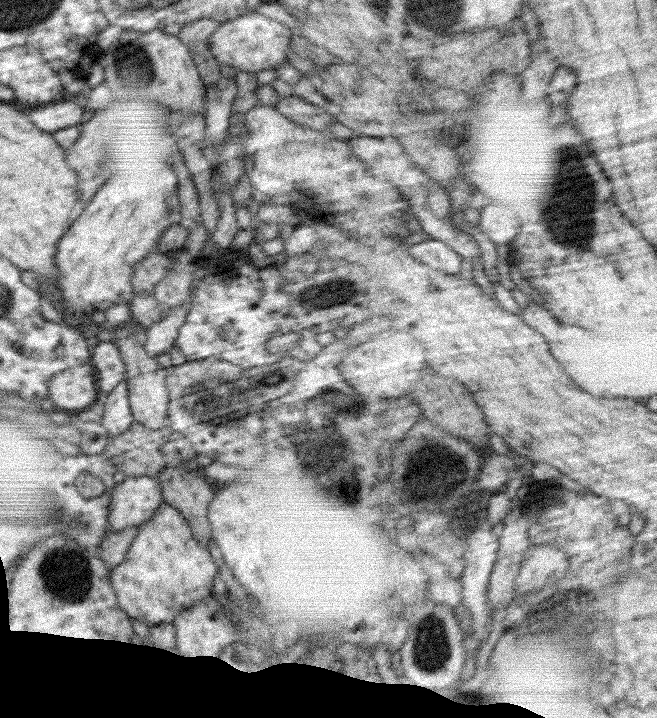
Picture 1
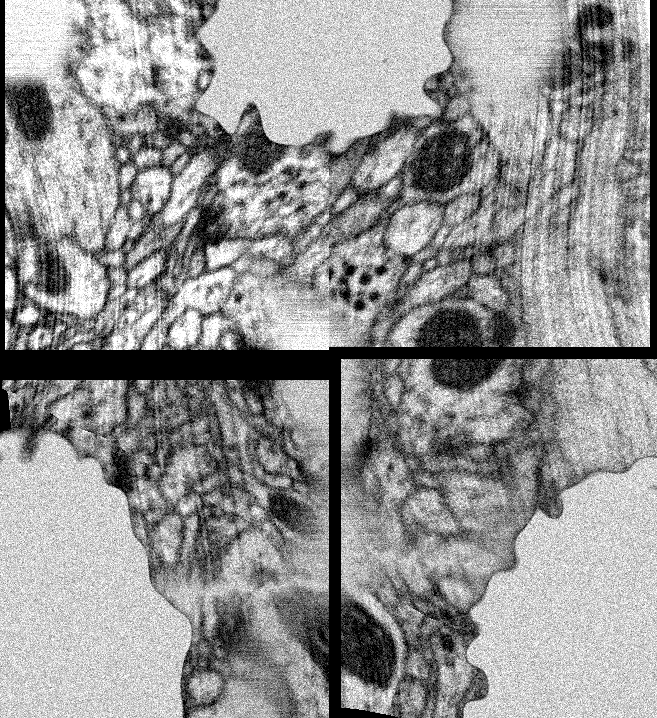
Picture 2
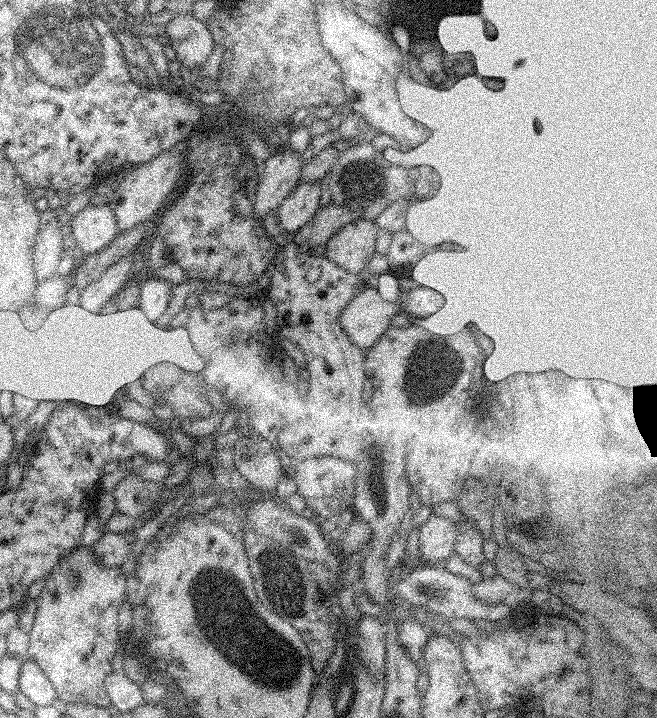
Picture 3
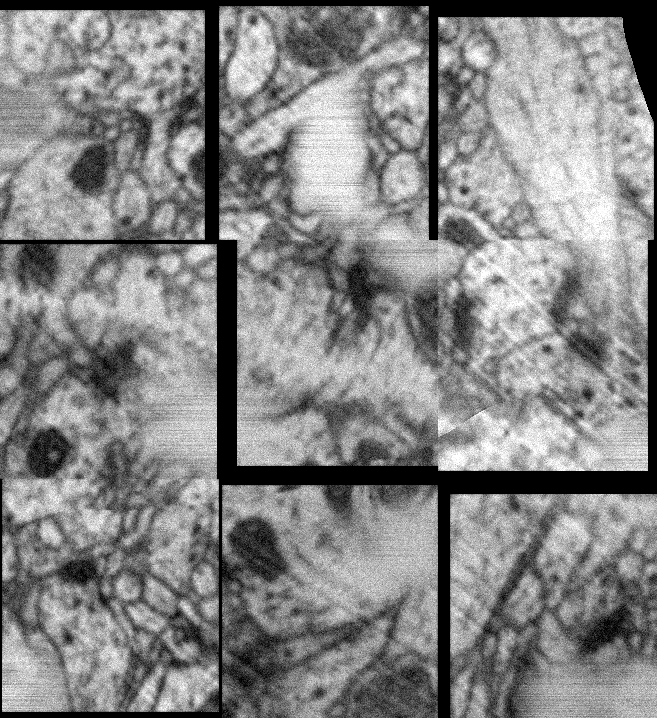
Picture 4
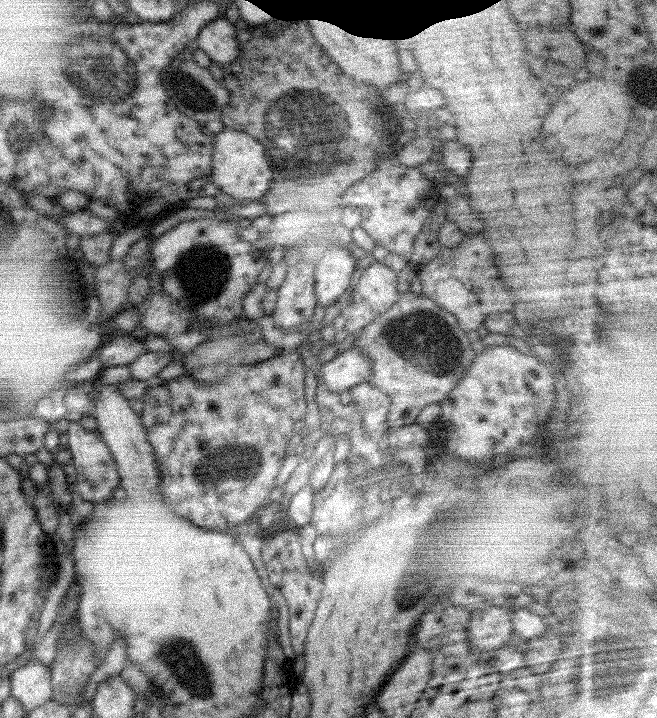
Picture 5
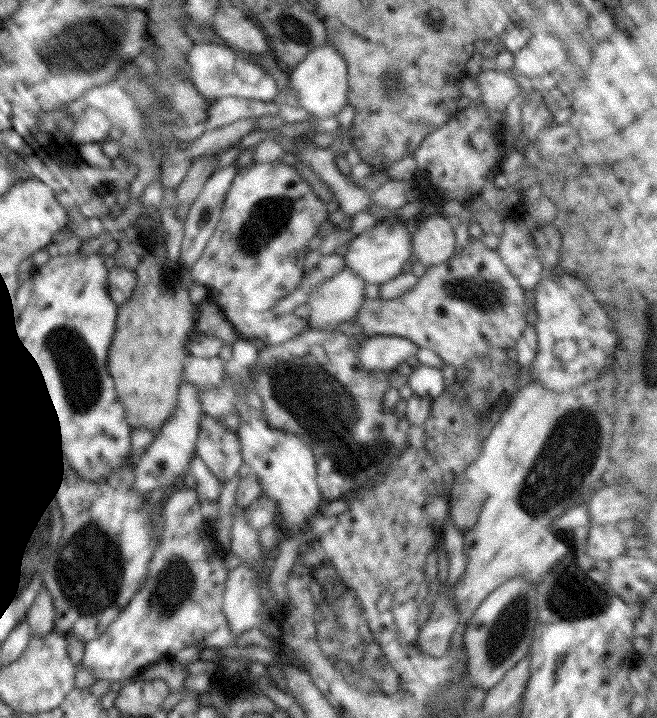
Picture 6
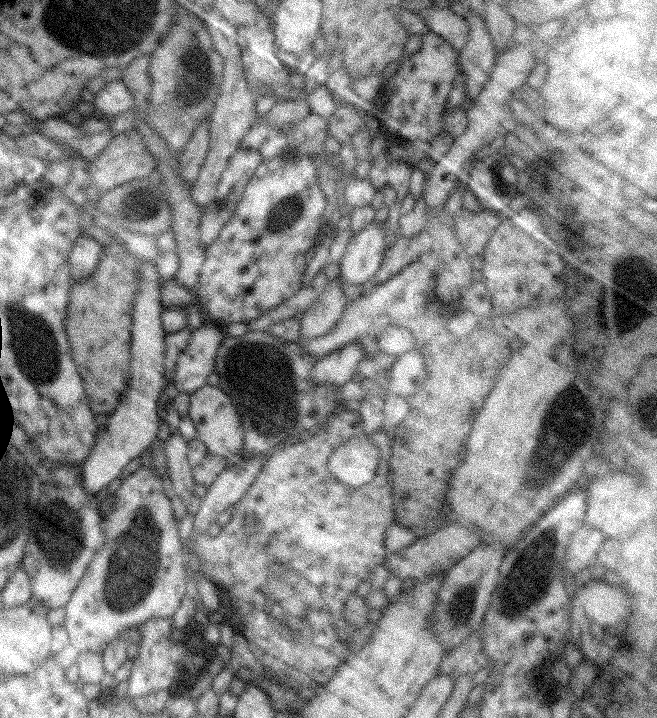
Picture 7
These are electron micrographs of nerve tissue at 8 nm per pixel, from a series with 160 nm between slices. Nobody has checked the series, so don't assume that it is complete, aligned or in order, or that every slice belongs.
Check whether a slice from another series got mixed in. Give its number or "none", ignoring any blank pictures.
1

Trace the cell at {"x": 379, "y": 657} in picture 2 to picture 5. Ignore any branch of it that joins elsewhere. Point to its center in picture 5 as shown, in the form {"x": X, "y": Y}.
{"x": 206, "y": 631}

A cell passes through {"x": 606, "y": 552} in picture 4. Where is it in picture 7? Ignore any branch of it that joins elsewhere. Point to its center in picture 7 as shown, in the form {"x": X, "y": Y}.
{"x": 583, "y": 548}

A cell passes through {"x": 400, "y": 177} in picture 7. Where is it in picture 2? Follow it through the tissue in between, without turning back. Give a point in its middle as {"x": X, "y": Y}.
{"x": 414, "y": 229}

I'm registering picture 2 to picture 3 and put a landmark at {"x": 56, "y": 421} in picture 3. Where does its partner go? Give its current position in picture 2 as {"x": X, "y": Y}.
{"x": 80, "y": 386}

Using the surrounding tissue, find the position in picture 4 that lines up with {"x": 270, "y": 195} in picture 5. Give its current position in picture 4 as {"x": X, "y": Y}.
{"x": 280, "y": 78}

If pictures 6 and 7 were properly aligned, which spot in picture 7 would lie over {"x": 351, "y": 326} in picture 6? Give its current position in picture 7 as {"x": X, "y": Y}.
{"x": 337, "y": 326}

